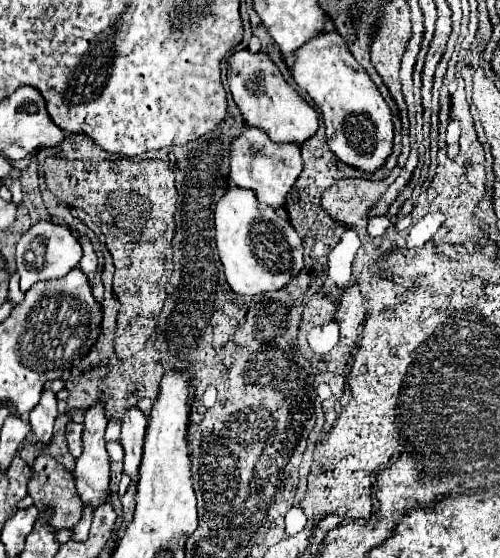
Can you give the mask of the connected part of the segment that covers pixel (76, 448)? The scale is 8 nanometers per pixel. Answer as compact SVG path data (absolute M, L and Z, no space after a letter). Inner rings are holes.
M70 421L66 425L66 439L68 439L70 453L74 457L80 457L82 455L82 429L84 429L84 425L78 425L74 421Z

